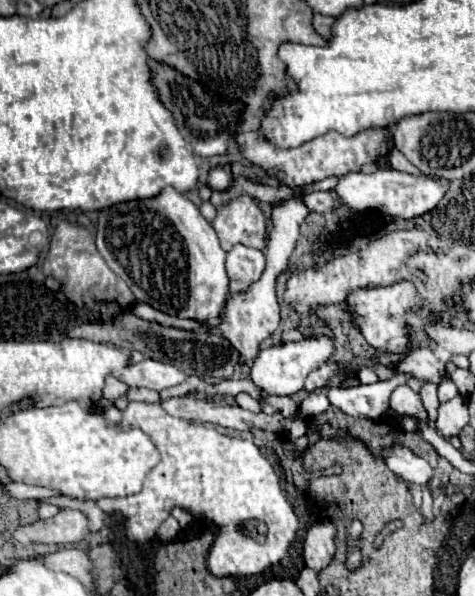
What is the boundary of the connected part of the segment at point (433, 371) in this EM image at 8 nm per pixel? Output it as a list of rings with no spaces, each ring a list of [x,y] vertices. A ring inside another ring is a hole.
[[[418,346],[412,348],[404,360],[400,360],[396,364],[396,370],[400,372],[408,372],[414,378],[422,380],[422,382],[434,382],[440,384],[444,380],[448,380],[448,372],[446,372],[446,364],[440,362],[434,352],[426,346]]]

